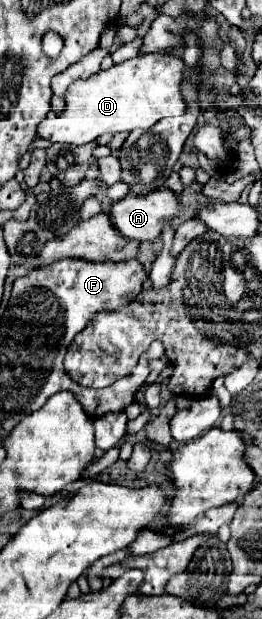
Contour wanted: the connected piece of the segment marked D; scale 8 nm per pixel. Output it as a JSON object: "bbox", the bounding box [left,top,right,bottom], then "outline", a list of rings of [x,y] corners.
{"bbox":[37,53,185,145],"outline":[[[147,53],[137,55],[129,61],[113,65],[107,71],[91,75],[87,81],[75,81],[65,95],[65,111],[47,115],[37,129],[41,139],[51,143],[71,143],[83,145],[95,141],[103,133],[133,131],[137,127],[153,127],[163,117],[173,117],[185,113],[185,103],[181,99],[179,81],[183,75],[183,61],[175,55]]]}

